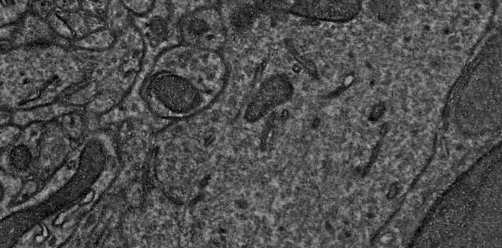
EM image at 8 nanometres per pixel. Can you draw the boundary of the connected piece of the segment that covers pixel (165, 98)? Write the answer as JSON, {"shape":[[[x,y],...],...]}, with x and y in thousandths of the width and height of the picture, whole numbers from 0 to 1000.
{"shape":[[[359,177],[325,206],[291,315],[281,383],[299,444],[319,472],[359,480],[410,435],[442,367],[452,266],[436,206]]]}

